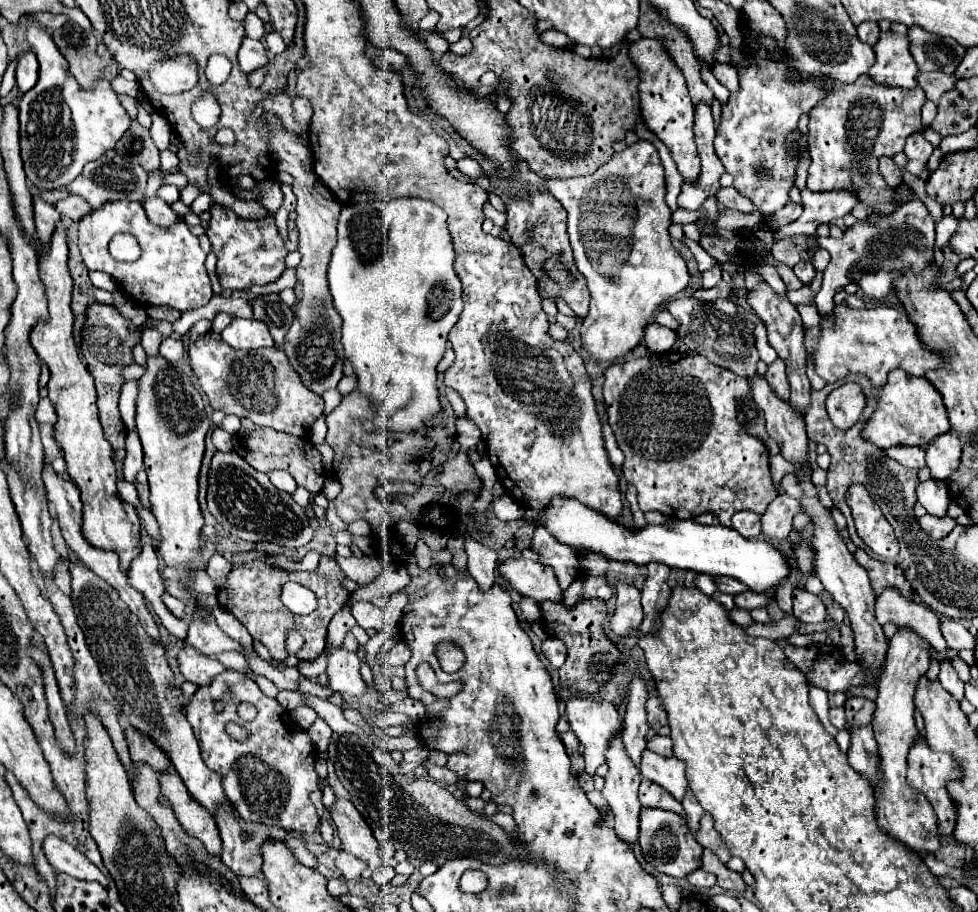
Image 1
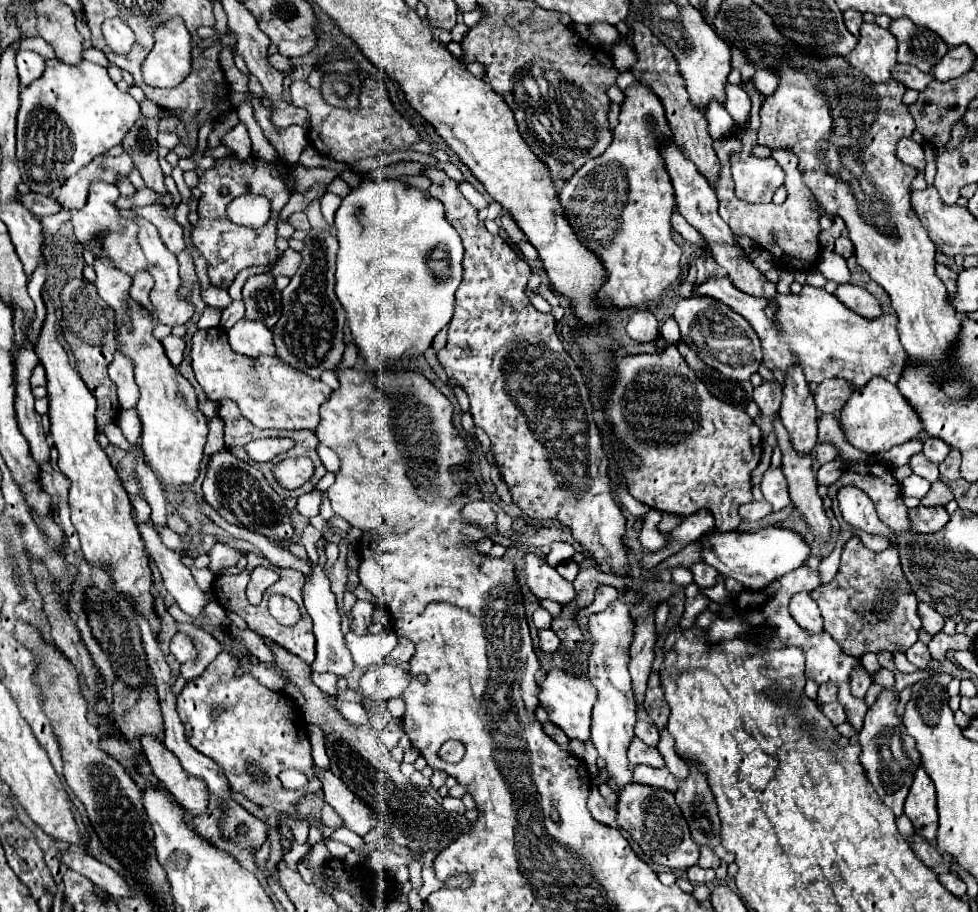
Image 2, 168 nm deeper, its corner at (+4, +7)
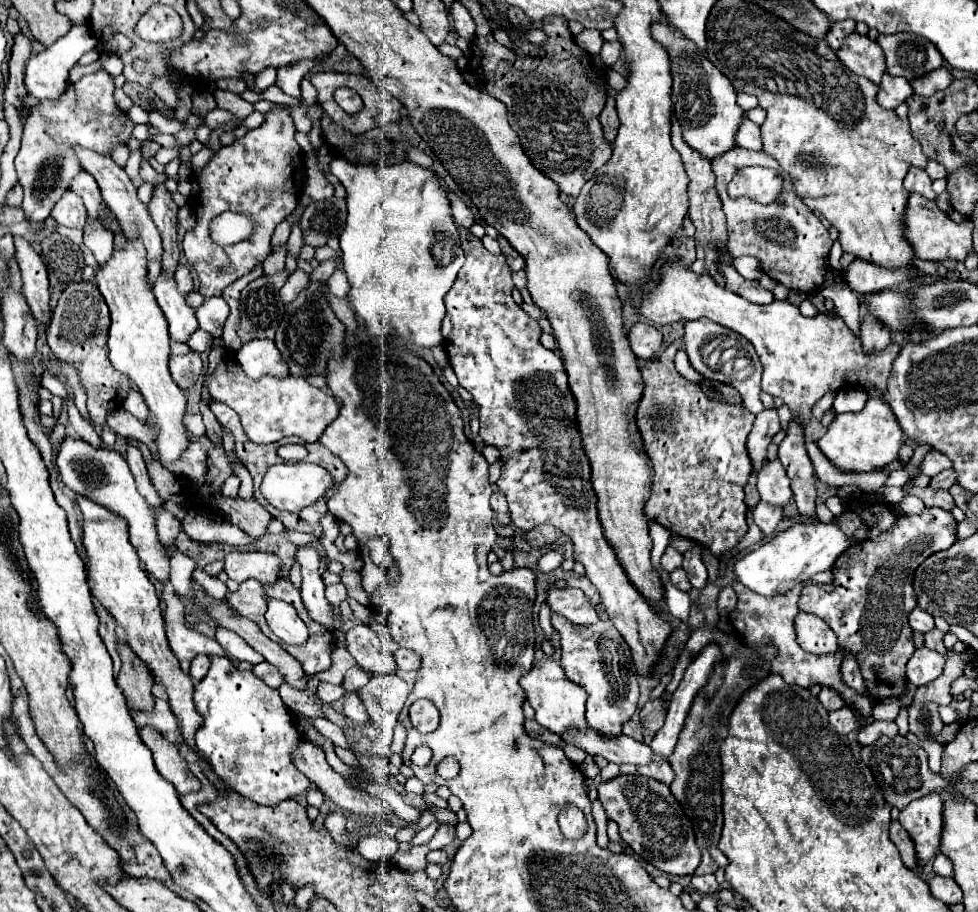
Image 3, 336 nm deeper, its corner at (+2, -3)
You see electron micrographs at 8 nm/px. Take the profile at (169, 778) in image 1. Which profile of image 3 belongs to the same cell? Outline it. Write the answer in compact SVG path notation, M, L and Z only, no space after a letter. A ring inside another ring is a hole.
M142 726L140 728L140 738L142 742L152 750L154 754L154 764L156 770L174 784L178 794L188 794L200 788L198 778L190 772L188 762L180 756L178 748L174 742L166 740L156 728L152 726Z

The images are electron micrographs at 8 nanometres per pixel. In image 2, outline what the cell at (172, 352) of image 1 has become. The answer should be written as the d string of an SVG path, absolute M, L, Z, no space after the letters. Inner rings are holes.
M170 334L170 336L166 336L166 338L162 340L162 346L164 346L164 350L166 350L168 360L170 360L174 366L178 366L178 364L182 362L184 348L186 348L184 340L178 338L178 336L172 336L172 334Z

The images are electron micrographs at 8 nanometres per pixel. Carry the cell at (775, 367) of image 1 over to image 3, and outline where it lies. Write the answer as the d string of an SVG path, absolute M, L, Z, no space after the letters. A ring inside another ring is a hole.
M776 408L760 412L756 416L754 428L748 436L748 456L752 458L752 472L754 474L762 468L762 464L766 460L766 448L772 442L776 432L780 432L780 420L776 414Z

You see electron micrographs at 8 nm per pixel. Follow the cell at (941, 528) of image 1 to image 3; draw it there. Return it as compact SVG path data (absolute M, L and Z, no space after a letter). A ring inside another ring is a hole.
M924 508L922 514L900 516L890 530L882 532L880 536L856 542L844 554L840 554L840 558L832 566L834 592L826 594L824 590L813 587L813 584L804 586L804 592L798 604L800 610L822 618L838 636L840 648L846 648L854 656L858 656L866 692L874 704L886 698L902 696L908 684L906 662L916 650L912 644L912 628L908 626L908 614L912 606L916 606L916 594L912 588L912 578L914 578L912 572L920 566L920 562L924 562L924 558L940 550L948 550L954 542L956 542L956 520L952 512L942 510L942 508Z

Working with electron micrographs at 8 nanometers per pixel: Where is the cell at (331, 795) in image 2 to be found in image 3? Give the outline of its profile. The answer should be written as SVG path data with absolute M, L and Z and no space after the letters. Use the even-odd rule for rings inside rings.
M300 740L300 744L298 744L296 750L292 752L292 762L294 762L294 766L296 766L302 774L308 776L308 780L310 780L318 790L322 790L322 794L326 794L328 798L332 798L332 802L334 802L342 812L346 812L346 814L350 814L350 812L352 812L352 814L364 814L364 816L390 814L390 816L392 816L392 824L400 824L400 818L396 818L396 816L390 812L388 804L384 804L382 800L378 800L378 798L374 798L374 796L370 796L370 794L366 794L366 792L362 792L362 790L356 790L356 788L348 786L348 782L346 782L340 774L336 774L336 772L330 768L330 764L326 762L324 750L318 748L316 744L312 744L312 742L308 742L308 740Z

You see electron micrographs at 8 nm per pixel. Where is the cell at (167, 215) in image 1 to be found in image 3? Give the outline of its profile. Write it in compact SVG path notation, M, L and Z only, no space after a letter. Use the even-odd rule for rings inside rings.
M184 262L178 264L178 270L174 274L174 280L176 280L176 286L182 294L190 294L194 290L194 284L192 284L192 276L190 276L190 270Z

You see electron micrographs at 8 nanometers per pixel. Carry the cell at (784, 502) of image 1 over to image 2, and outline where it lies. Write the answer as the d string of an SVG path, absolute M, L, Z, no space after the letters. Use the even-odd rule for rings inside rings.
M780 468L778 470L766 470L760 486L762 486L764 498L772 504L774 512L778 512L778 510L782 510L782 508L786 508L790 504L786 478L784 478L784 474L782 474Z

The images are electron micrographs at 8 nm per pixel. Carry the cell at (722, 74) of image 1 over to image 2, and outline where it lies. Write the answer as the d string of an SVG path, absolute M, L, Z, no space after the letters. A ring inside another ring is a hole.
M726 84L726 110L734 118L736 126L742 126L750 114L750 98L748 94L734 84Z

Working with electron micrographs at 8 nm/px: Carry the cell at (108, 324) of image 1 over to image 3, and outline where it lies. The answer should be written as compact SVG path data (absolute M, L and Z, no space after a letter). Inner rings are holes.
M84 280L78 284L70 284L62 292L58 306L54 308L52 314L52 322L46 330L48 346L52 348L56 358L78 368L88 392L88 412L96 426L102 426L106 422L106 414L110 410L122 406L130 390L130 378L110 366L108 348L106 348L108 328L110 328L110 312L104 302L104 296L100 294L94 282Z

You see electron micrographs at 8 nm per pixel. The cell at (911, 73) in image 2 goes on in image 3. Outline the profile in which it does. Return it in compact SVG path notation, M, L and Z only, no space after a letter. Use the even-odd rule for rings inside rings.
M884 74L880 86L878 86L878 94L876 100L880 102L880 106L884 106L886 110L894 110L898 108L908 96L912 94L912 86L906 78L896 78L890 74Z

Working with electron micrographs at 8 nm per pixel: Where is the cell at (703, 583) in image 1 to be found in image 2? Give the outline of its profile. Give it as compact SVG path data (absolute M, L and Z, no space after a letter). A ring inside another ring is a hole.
M674 568L672 580L674 580L678 586L686 588L686 586L690 586L690 584L694 582L694 576L692 576L692 572L690 572L688 568Z

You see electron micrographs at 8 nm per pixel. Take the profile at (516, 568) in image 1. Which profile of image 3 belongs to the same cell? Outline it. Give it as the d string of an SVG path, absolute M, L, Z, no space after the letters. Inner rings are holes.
M550 588L548 592L548 604L552 612L562 614L574 624L586 626L586 624L596 624L600 620L600 608L592 606L588 598L584 598L584 592L580 588Z

